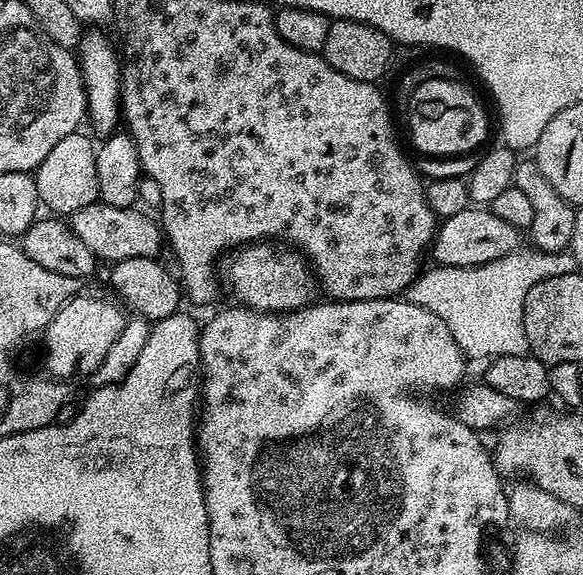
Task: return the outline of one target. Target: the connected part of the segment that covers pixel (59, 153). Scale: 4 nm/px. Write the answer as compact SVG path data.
M79 130L68 134L68 138L60 138L48 158L40 162L33 173L34 185L38 191L38 199L43 209L51 208L51 213L68 218L76 210L84 210L84 206L99 203L98 179L96 178L96 144Z

